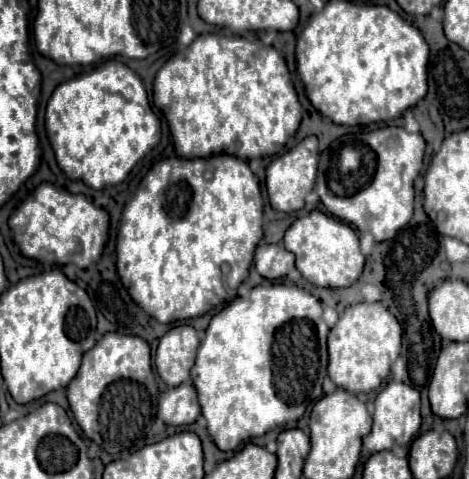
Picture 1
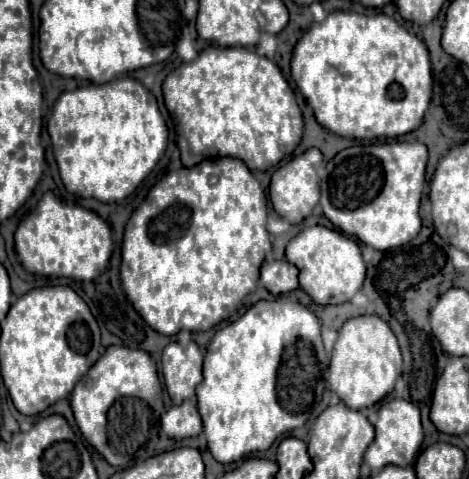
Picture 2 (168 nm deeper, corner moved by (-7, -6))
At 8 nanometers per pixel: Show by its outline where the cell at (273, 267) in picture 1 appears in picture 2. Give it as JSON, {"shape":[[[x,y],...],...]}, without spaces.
{"shape":[[[266,261],[260,271],[262,285],[272,295],[282,295],[298,289],[298,271],[288,261]]]}

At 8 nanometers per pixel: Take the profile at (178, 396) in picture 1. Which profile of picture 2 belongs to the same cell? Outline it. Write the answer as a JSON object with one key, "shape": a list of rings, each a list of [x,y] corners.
{"shape":[[[184,401],[182,405],[174,405],[170,411],[166,411],[162,415],[162,429],[170,439],[196,437],[202,431],[202,419],[196,403]]]}

